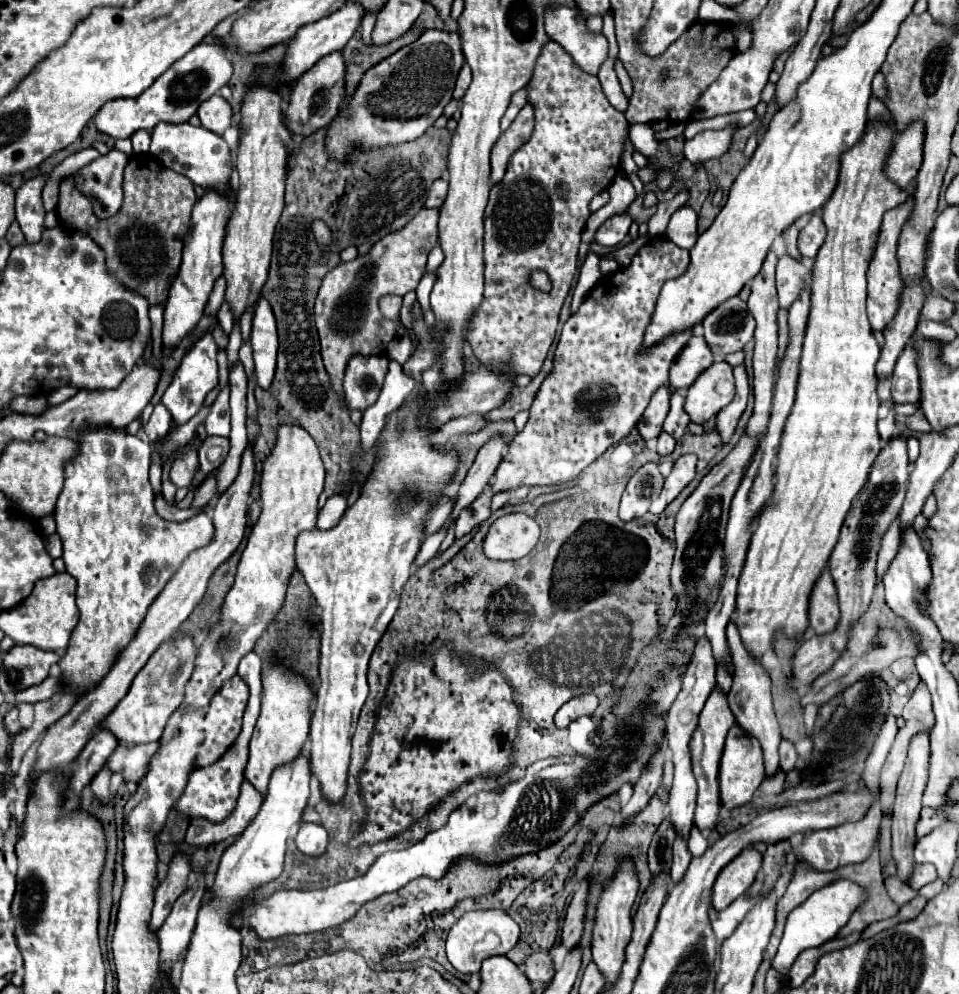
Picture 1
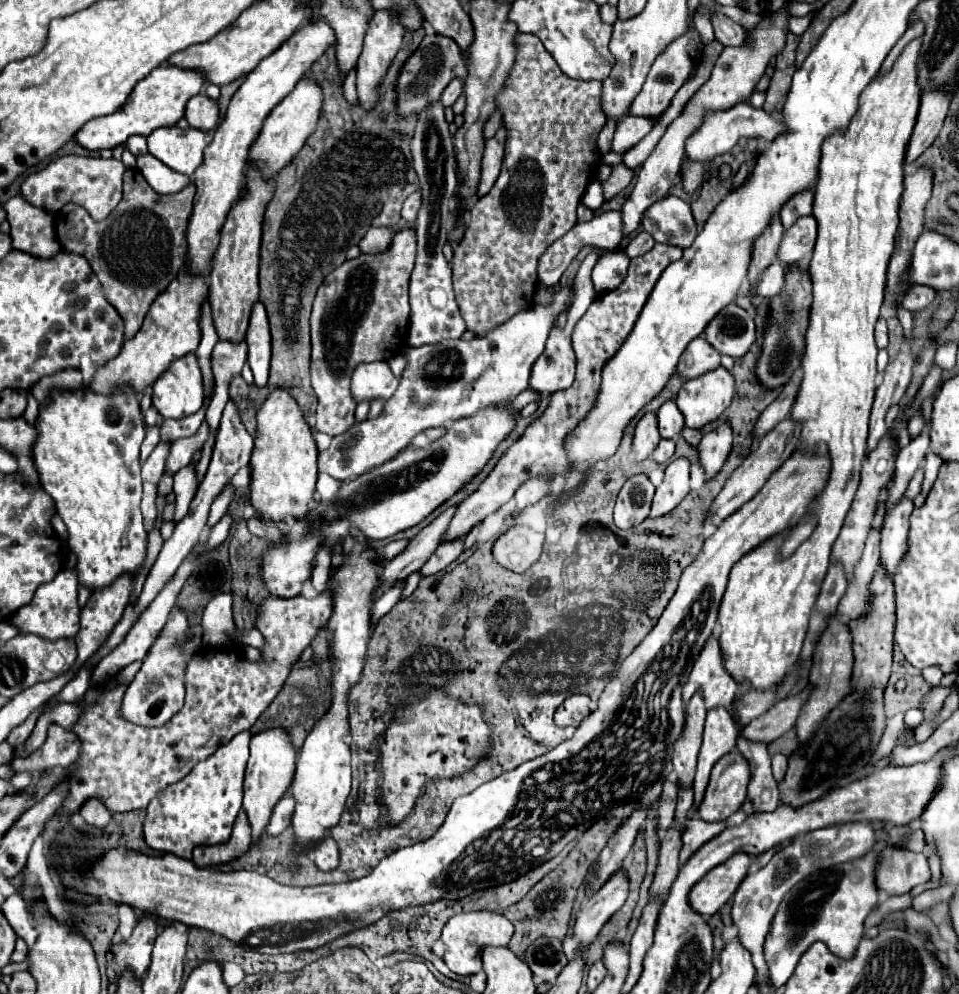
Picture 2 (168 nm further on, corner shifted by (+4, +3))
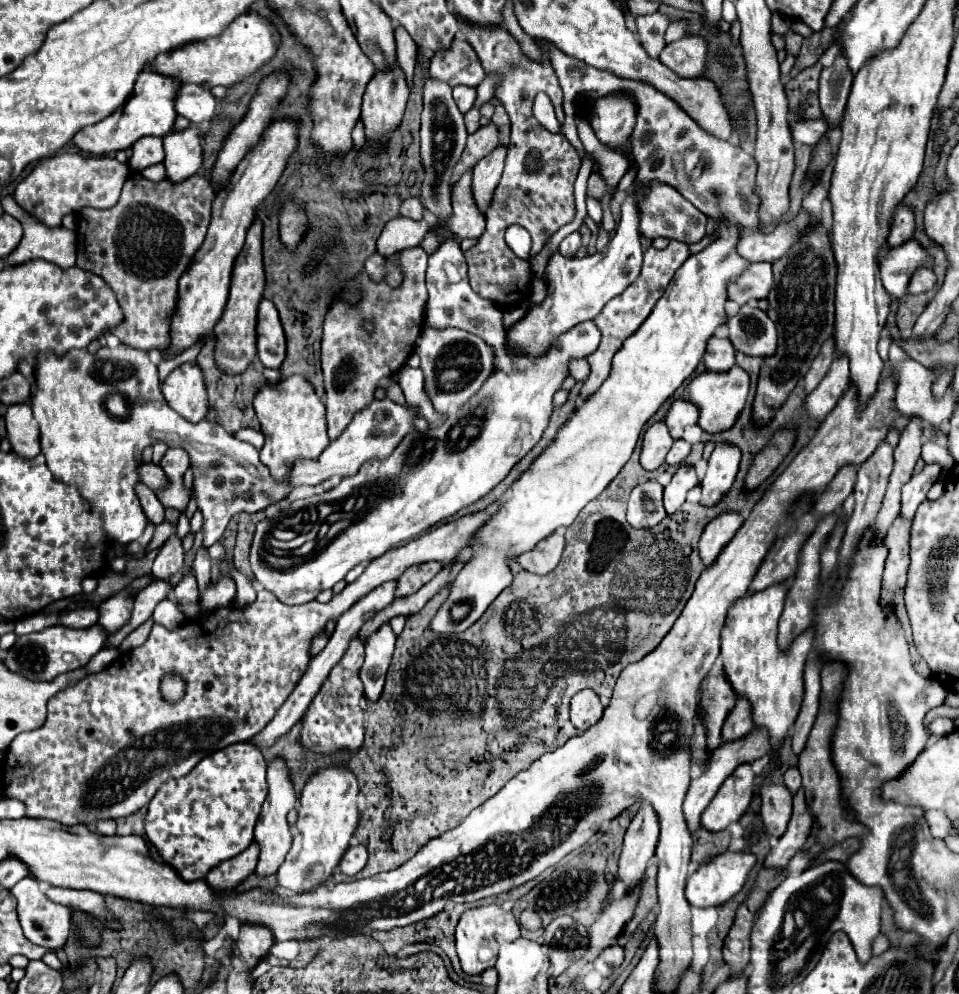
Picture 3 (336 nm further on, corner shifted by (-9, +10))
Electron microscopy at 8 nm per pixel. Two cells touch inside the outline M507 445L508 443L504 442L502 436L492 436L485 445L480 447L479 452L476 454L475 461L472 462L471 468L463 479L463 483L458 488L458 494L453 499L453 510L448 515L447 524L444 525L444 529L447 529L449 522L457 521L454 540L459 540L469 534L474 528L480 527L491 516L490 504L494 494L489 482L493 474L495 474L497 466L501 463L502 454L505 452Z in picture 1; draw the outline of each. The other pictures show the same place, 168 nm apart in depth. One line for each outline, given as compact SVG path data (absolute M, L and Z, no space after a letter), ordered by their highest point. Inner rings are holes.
M492 436L485 445L480 447L475 461L472 462L463 483L458 488L458 494L453 499L453 510L448 515L444 529L448 528L449 522L456 521L463 509L467 509L467 506L470 506L485 491L485 487L489 485L491 477L501 463L502 454L507 445L502 436Z
M488 485L481 496L477 497L470 506L467 506L467 509L463 509L456 520L454 540L459 540L474 528L480 527L491 516L490 504L493 495L490 485Z

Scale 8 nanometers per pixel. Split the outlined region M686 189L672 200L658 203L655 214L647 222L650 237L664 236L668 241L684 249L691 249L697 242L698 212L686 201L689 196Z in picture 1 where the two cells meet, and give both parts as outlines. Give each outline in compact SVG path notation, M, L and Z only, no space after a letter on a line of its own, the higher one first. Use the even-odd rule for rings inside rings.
M686 189L679 192L679 194L674 196L672 200L658 203L655 214L653 214L653 216L649 219L649 222L647 222L647 232L650 237L664 236L671 216L679 208L686 205L686 201L689 199L689 194L689 191Z
M689 205L679 208L671 216L664 238L673 242L676 246L691 249L697 242L698 236L698 212Z

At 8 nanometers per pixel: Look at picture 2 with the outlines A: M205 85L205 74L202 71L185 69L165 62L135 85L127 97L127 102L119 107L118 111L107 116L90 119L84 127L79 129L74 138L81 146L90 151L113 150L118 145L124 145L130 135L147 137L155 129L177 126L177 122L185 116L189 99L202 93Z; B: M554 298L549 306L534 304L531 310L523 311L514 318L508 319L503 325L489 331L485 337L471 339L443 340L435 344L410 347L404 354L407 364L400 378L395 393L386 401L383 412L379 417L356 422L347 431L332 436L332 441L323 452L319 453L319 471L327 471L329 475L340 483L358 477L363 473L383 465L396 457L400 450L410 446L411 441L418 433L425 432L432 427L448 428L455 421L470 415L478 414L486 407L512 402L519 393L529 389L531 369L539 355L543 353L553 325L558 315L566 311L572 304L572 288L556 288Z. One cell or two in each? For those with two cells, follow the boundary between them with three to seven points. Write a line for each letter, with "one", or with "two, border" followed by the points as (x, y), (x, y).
A: one
B: one

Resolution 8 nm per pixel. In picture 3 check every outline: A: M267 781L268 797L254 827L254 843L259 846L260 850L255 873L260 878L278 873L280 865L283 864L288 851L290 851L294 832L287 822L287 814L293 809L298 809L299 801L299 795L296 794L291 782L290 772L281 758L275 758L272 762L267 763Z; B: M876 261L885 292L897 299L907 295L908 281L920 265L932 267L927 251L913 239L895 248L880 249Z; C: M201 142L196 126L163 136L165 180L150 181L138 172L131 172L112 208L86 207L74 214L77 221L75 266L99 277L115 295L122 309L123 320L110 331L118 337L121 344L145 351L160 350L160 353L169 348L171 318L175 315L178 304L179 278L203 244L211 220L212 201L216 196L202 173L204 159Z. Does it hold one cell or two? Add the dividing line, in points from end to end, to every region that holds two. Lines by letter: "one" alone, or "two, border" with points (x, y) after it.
A: one
B: one
C: two, border (201, 172), (196, 172), (177, 183), (164, 180)

